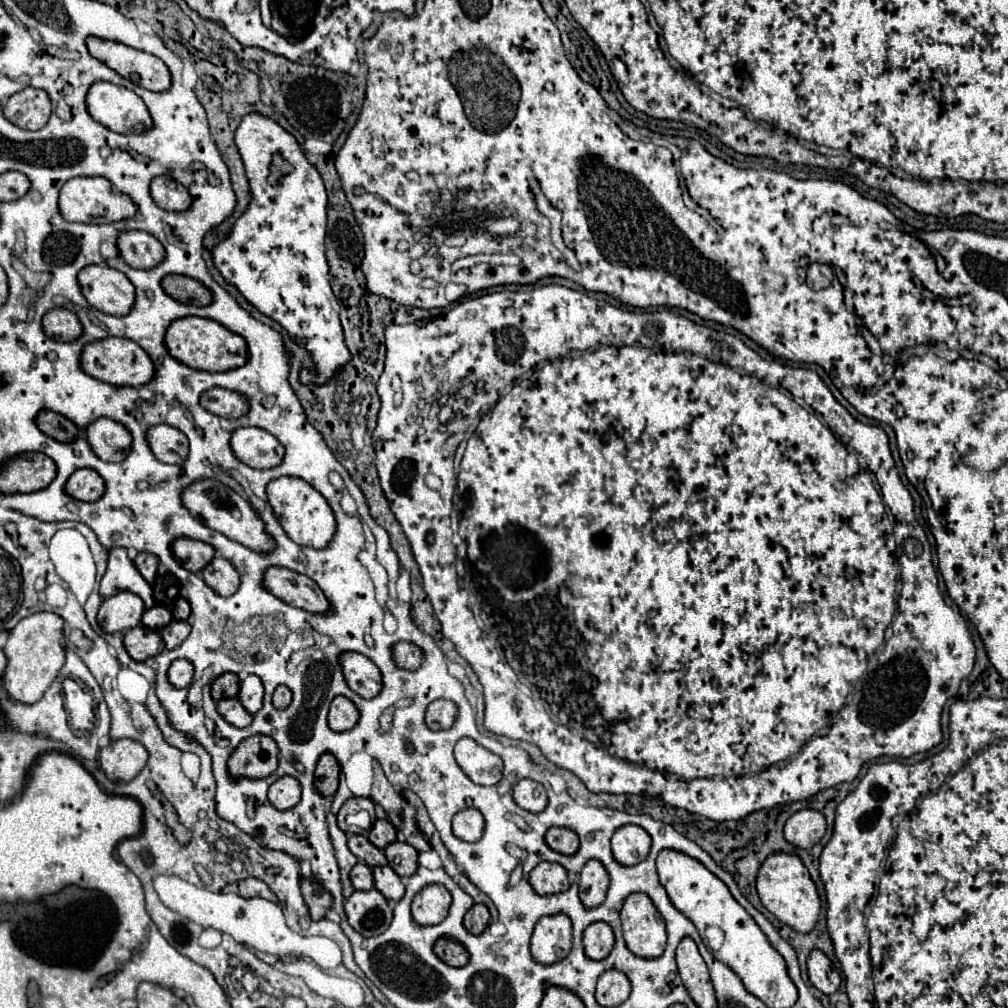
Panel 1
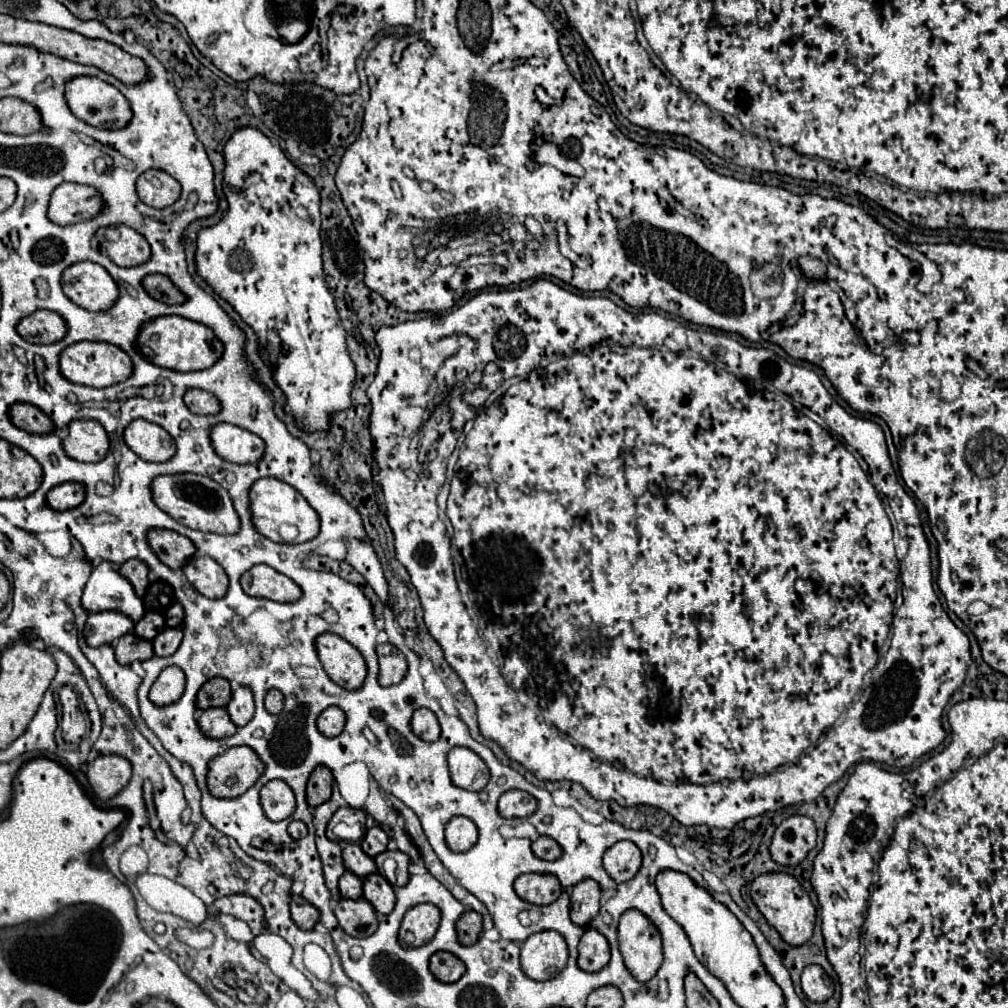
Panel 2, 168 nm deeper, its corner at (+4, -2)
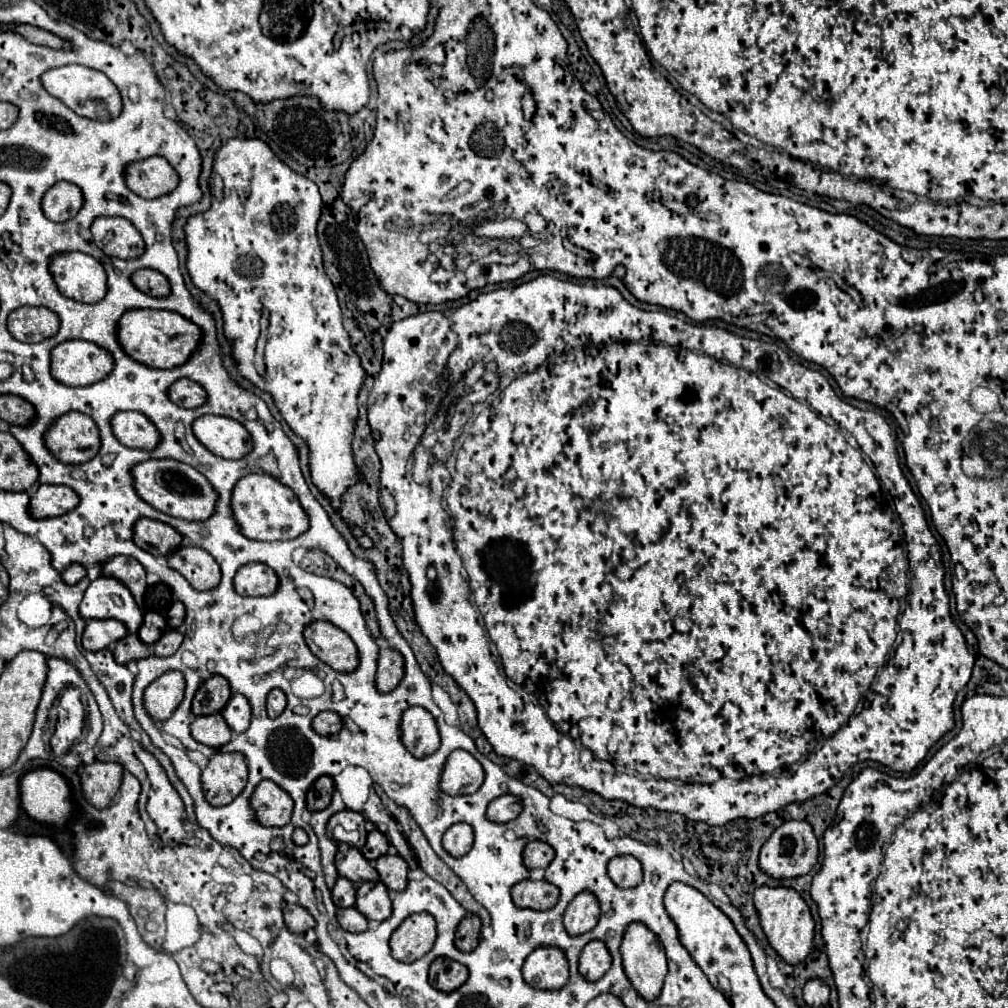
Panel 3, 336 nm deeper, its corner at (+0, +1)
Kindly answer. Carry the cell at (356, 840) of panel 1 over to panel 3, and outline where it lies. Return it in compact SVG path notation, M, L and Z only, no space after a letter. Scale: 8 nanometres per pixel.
M345 847L339 849L337 857L335 857L335 865L341 877L353 881L353 883L361 883L361 881L377 881L377 869L363 857L363 853L357 847Z

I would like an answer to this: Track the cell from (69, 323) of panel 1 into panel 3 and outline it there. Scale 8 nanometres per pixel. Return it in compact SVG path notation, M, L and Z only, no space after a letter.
M19 307L9 315L9 331L17 341L37 343L37 335L49 339L57 335L61 319L47 307Z

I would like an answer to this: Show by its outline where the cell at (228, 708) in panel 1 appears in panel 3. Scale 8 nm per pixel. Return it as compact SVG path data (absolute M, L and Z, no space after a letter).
M213 713L213 715L197 717L191 723L191 735L207 747L221 747L231 739L233 731L221 713Z

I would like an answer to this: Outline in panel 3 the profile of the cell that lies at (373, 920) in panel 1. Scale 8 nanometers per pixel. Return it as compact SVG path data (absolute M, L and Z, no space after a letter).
M357 907L337 909L337 921L345 931L351 931L351 933L363 933L369 927L367 917Z

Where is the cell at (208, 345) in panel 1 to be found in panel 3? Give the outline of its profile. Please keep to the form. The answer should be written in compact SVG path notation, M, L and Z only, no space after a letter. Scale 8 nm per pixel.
M133 309L119 321L119 343L135 361L155 369L175 369L189 361L203 341L203 329L173 311Z

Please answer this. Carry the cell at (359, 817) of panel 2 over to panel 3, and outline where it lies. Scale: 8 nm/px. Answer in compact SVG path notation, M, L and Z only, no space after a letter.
M349 809L335 813L335 815L329 819L329 823L327 823L327 835L329 835L329 837L333 837L331 833L333 833L333 827L335 827L335 825L343 825L347 831L357 829L357 831L361 831L361 835L365 837L365 817L363 817L363 813L349 811Z

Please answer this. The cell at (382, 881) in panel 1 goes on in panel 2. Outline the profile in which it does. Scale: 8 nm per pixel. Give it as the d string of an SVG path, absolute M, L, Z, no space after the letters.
M369 874L369 878L363 878L363 898L373 904L377 914L389 914L395 906L393 886L381 874Z

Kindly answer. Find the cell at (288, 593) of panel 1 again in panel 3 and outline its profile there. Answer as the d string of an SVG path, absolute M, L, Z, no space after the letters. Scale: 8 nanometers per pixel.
M247 563L235 575L235 589L239 595L273 595L279 589L279 577L265 563Z

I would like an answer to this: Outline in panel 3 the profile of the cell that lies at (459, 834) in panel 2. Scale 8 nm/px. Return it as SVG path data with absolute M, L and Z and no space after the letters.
M455 823L443 835L443 847L453 857L465 855L473 847L473 841L475 841L475 835L469 823Z

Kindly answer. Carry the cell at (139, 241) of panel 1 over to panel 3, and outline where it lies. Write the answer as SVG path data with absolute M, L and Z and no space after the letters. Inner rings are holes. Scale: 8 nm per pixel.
M97 217L91 225L91 233L93 233L93 241L109 257L135 259L145 253L145 241L141 233L123 217ZM107 231L113 231L115 237L107 245L103 245L101 241Z

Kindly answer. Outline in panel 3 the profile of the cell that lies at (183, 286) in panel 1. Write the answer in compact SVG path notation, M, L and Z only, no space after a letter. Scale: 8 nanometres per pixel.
M139 269L131 275L131 281L139 291L151 297L167 297L171 293L171 285L167 277L155 269Z

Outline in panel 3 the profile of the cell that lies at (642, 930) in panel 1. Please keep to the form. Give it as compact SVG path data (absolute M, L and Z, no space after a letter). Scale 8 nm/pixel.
M629 923L621 943L623 969L631 985L647 1001L661 993L667 975L665 949L659 937L643 923Z

